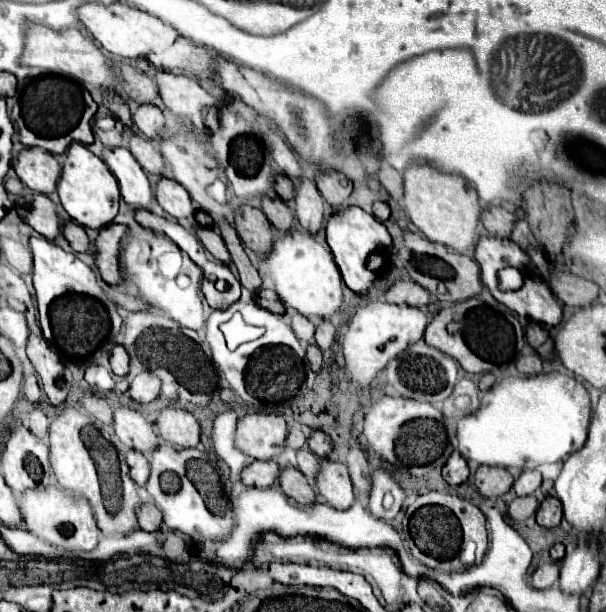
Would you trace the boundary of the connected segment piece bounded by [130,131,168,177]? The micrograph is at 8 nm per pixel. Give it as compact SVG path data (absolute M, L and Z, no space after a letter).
M132 131L132 135L130 135L130 153L132 153L132 155L136 157L136 161L138 161L148 173L152 173L154 177L168 175L160 151L158 151L146 137L142 137L142 135L134 133L134 131Z

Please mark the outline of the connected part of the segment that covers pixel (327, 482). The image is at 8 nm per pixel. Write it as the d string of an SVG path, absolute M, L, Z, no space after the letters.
M332 457L320 459L320 471L316 475L316 489L326 499L326 503L336 509L348 509L354 501L348 467L340 461L334 461Z

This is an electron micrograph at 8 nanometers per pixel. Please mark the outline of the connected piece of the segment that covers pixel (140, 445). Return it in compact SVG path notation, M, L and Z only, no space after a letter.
M118 405L114 409L114 429L118 439L130 447L130 449L138 449L142 453L148 453L152 449L156 449L156 433L152 429L152 425L134 409Z

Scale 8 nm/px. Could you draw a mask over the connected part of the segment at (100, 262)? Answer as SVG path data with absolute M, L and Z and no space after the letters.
M112 223L112 225L104 227L94 241L96 267L98 267L98 271L100 269L114 269L110 279L118 279L118 243L124 235L126 235L126 227Z

